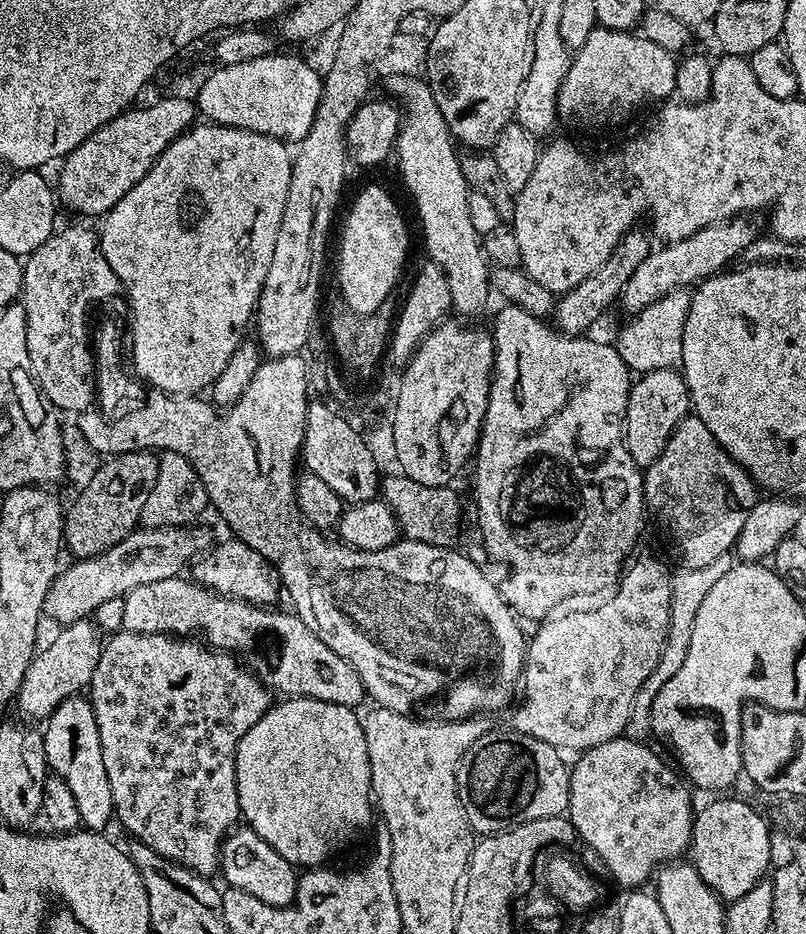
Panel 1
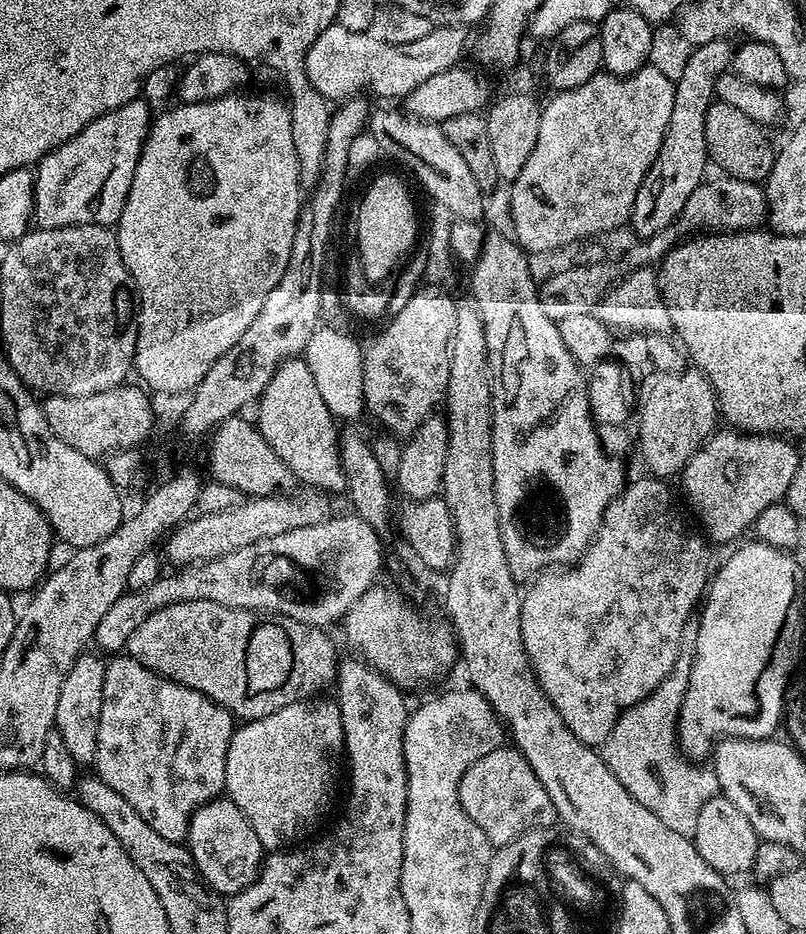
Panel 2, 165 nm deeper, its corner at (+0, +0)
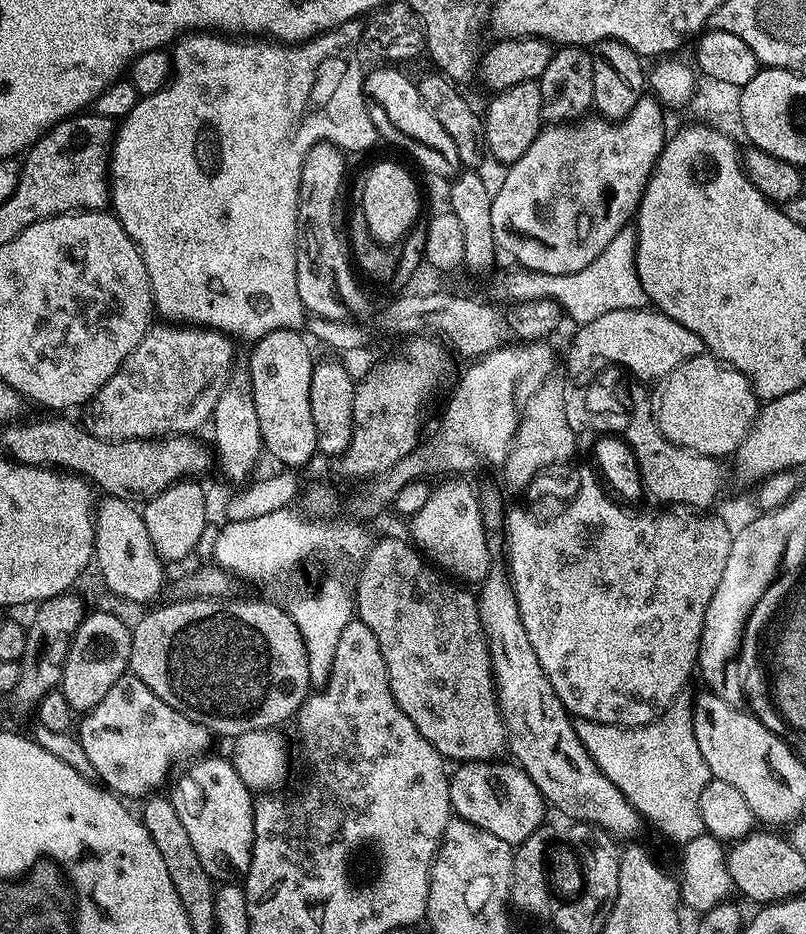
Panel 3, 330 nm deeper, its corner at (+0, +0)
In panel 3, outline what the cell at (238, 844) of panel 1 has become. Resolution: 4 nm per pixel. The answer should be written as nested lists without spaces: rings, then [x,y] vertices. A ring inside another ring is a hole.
[[[205,754],[193,759],[188,768],[180,777],[177,775],[171,781],[170,799],[172,805],[178,810],[178,818],[182,818],[182,826],[186,826],[186,835],[194,850],[198,853],[198,862],[206,866],[206,874],[210,874],[213,881],[232,882],[247,873],[252,861],[252,843],[254,842],[254,803],[253,789],[238,778],[238,770],[234,770],[231,759]]]

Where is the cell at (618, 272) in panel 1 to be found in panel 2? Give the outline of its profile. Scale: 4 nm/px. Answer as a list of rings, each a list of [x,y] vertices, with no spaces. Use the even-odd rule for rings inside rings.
[[[721,38],[714,42],[695,45],[692,53],[683,67],[682,74],[674,83],[674,110],[670,110],[670,126],[666,126],[666,134],[662,138],[662,146],[658,150],[658,158],[646,170],[646,178],[642,178],[642,186],[638,186],[638,194],[634,198],[632,215],[630,217],[630,228],[637,232],[637,237],[645,238],[658,234],[664,227],[670,226],[679,218],[686,200],[693,194],[699,184],[706,180],[704,167],[709,167],[708,147],[706,146],[706,110],[714,102],[715,82],[723,72],[729,71],[734,51],[733,41],[728,38]]]

